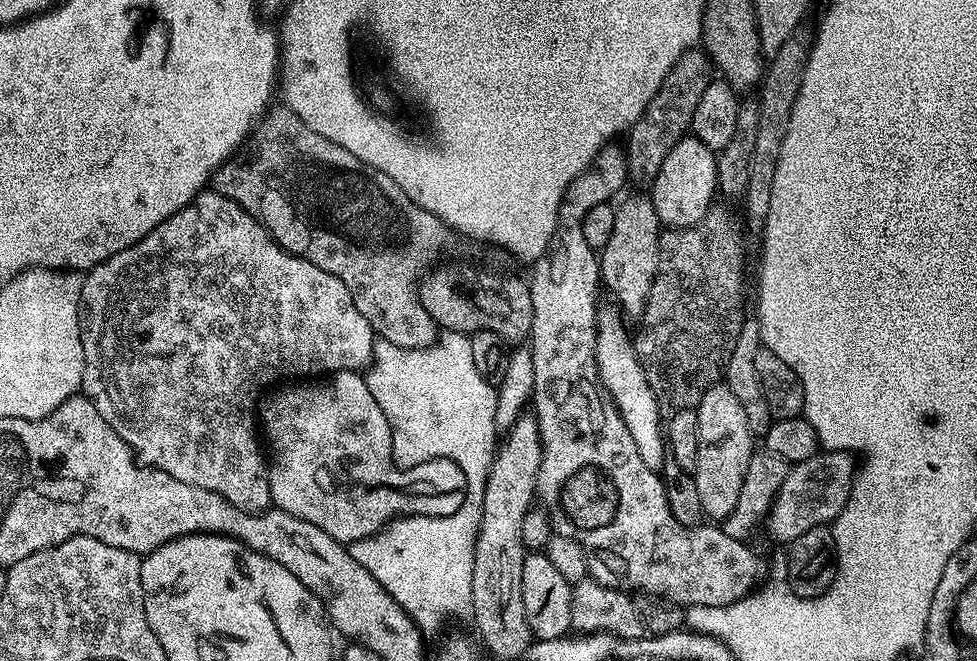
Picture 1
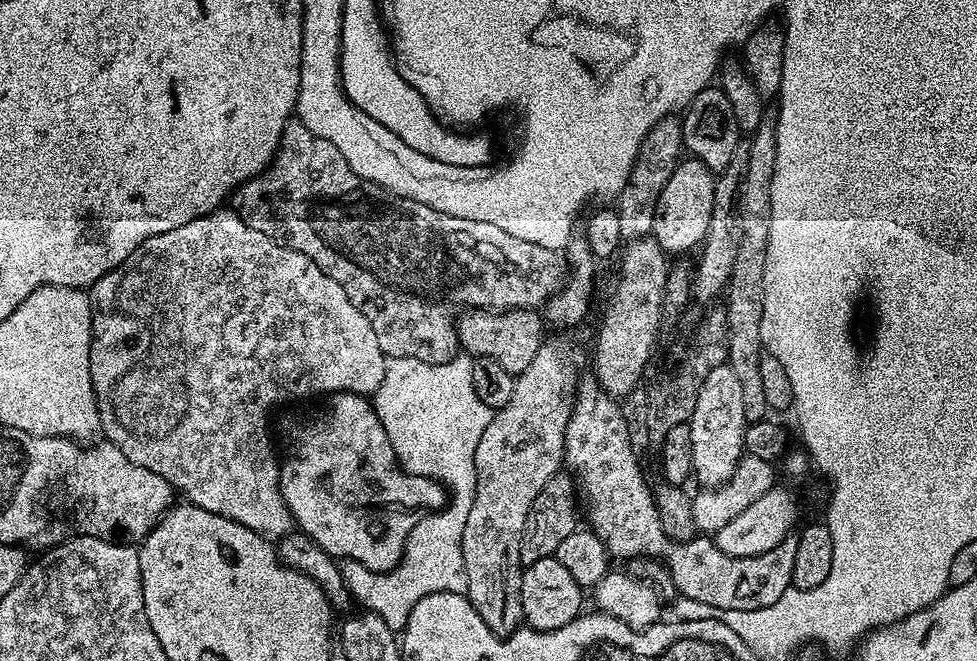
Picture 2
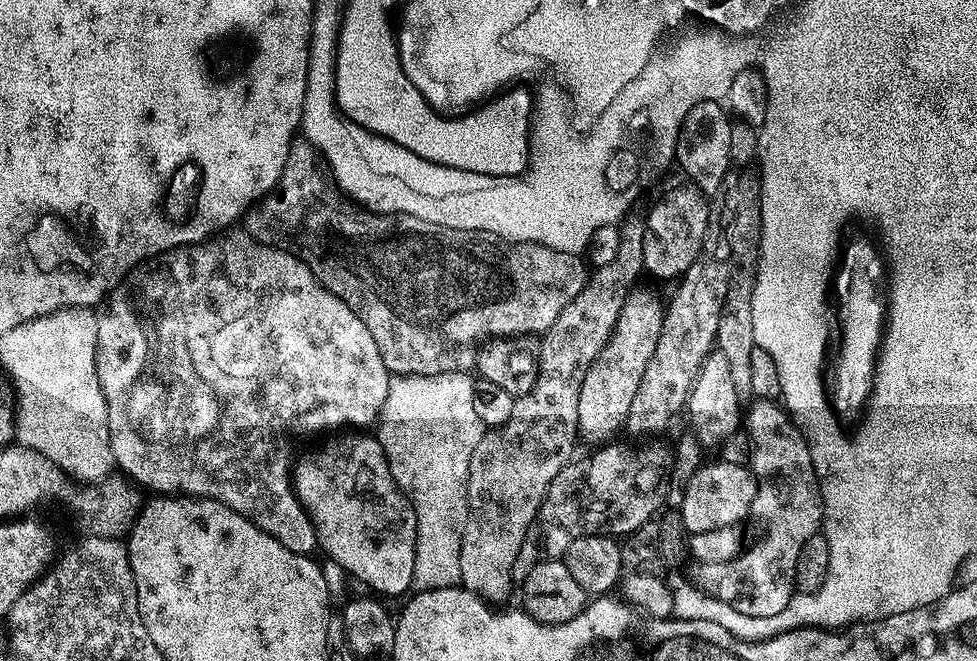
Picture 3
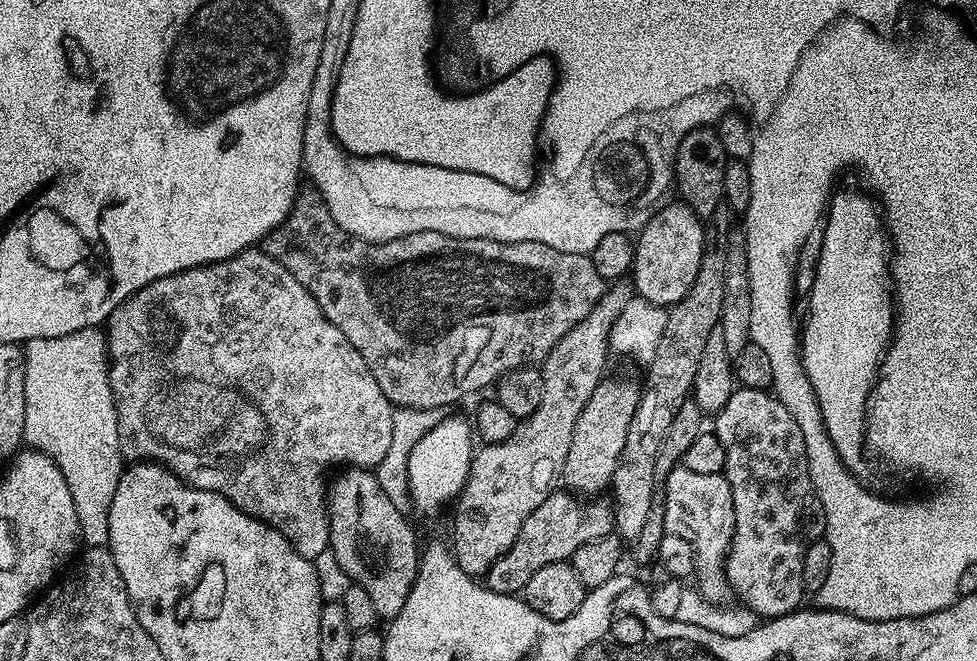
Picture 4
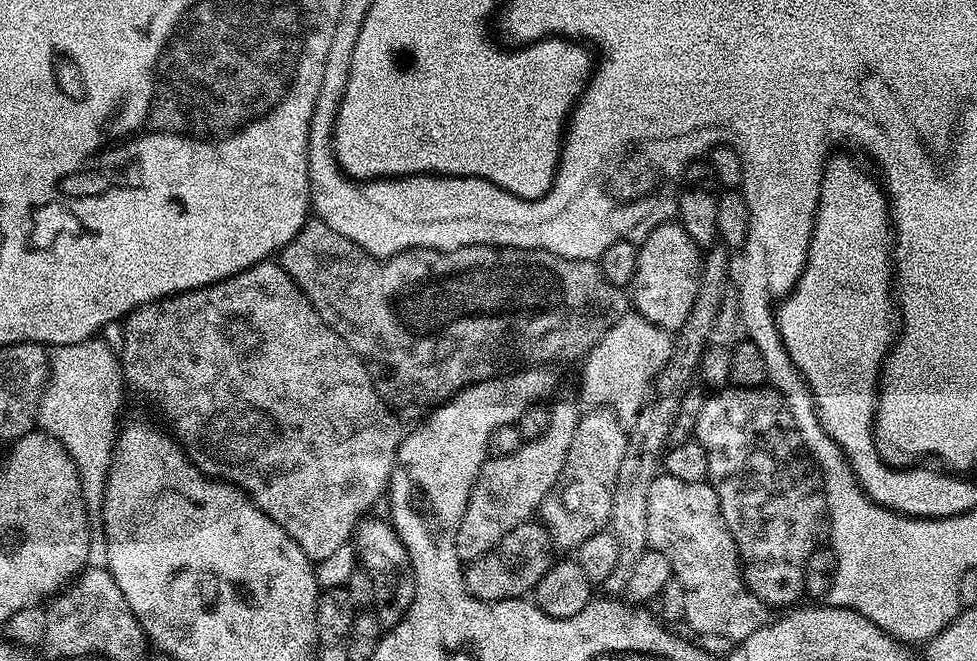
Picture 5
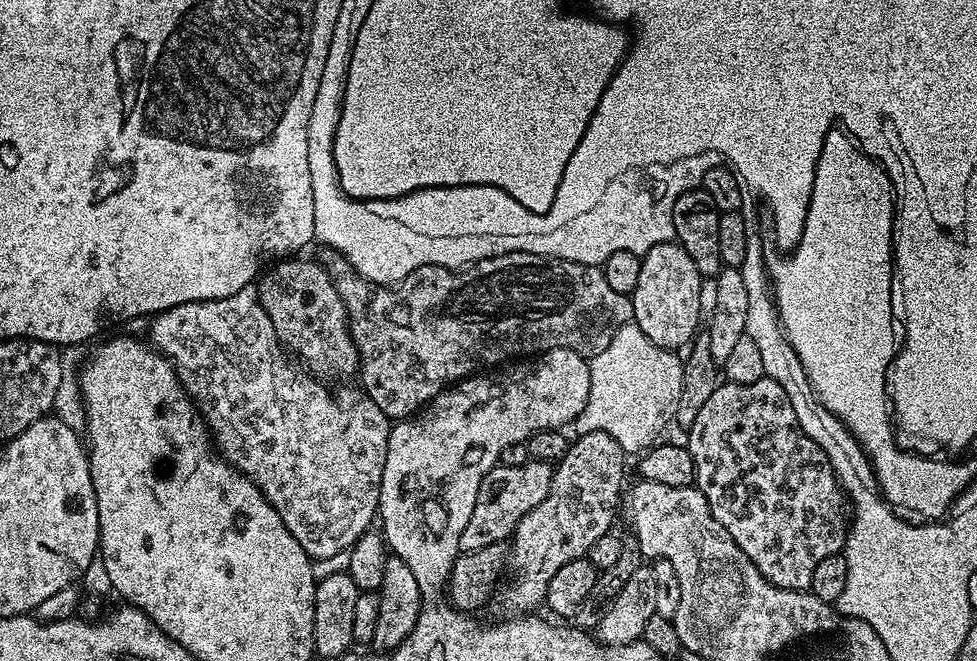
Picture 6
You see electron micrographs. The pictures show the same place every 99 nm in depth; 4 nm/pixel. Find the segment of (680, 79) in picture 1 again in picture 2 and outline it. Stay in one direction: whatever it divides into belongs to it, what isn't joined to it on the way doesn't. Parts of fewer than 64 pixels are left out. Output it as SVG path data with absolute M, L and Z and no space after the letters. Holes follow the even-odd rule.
M675 115L658 121L650 130L650 134L646 134L638 150L638 158L630 170L630 178L614 204L625 241L631 242L637 238L647 237L651 233L656 217L656 203L662 194L662 186L670 182L670 174L674 174L676 165L682 159L684 136L680 133L680 125L681 121Z

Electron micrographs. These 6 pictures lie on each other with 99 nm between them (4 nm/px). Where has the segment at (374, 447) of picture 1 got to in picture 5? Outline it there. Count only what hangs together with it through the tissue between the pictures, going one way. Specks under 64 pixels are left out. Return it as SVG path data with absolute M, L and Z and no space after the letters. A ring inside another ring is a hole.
M365 518L357 524L354 533L354 547L356 549L356 559L359 567L373 582L373 605L376 617L379 618L383 628L387 630L398 622L402 622L406 610L410 610L410 602L414 602L414 570L410 566L410 554L406 550L406 546L402 546L402 538L398 538L398 534L392 528L391 523L387 519L372 519Z

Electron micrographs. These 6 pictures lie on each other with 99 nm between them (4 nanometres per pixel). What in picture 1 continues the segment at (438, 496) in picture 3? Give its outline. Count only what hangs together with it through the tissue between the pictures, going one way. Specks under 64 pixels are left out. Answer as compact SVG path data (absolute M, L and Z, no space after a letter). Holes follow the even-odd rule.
M445 331L435 344L420 349L400 348L390 341L377 339L372 346L372 362L366 369L366 379L374 402L382 406L382 414L386 414L386 422L390 422L392 456L399 468L409 470L431 459L442 459L461 468L466 476L465 501L456 513L448 517L402 516L399 520L391 520L376 535L347 545L354 562L366 566L389 598L421 629L429 630L442 623L444 616L467 617L472 611L474 546L480 529L480 503L484 500L486 478L498 447L497 389L478 374L469 337L463 332L450 331Z

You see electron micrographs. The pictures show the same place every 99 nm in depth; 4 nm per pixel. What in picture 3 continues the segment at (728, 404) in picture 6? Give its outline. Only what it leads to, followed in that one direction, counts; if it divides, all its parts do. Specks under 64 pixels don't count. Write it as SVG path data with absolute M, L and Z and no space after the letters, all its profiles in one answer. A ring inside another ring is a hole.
M756 398L751 403L742 416L742 432L747 441L746 460L751 471L764 472L762 495L757 494L752 503L753 509L759 512L760 508L760 517L756 520L761 528L760 537L724 564L703 565L699 569L698 584L709 596L734 606L738 614L770 618L782 614L796 592L798 554L802 554L802 546L821 531L824 503L800 427L776 400Z

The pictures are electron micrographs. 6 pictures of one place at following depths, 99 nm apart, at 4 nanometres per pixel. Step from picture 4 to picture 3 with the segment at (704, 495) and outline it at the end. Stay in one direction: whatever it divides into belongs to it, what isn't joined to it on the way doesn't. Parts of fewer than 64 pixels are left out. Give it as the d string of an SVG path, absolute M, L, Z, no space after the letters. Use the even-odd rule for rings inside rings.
M715 463L699 467L684 488L678 515L684 519L689 533L739 525L739 520L753 511L752 503L758 494L757 477L744 464Z

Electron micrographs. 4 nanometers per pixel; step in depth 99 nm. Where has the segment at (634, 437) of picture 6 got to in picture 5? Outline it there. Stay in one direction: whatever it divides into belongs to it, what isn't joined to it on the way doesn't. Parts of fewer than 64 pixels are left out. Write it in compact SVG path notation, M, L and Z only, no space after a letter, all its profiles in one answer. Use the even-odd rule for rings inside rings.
M637 312L618 320L585 356L579 399L587 407L607 407L623 419L633 419L647 403L655 380L672 353L671 335Z

